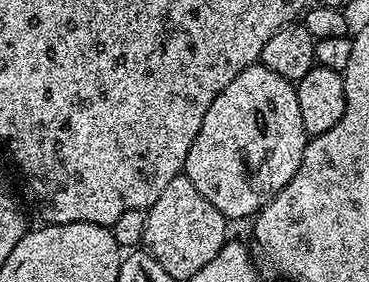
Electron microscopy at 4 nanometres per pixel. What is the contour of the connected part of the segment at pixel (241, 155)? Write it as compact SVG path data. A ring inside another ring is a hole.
M261 63L249 65L212 99L212 107L208 107L204 123L200 123L200 135L196 135L192 151L188 151L184 175L192 179L192 187L227 219L250 219L296 175L296 167L300 167L300 159L304 159L307 140L304 123L300 123L300 99L295 82L276 75L276 71L268 71Z

